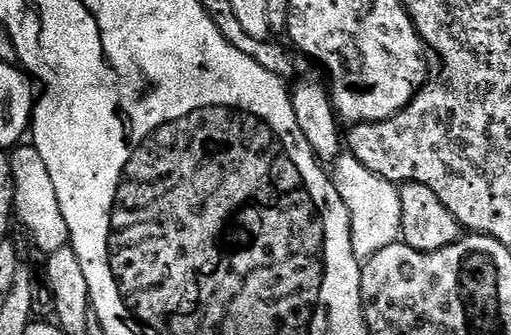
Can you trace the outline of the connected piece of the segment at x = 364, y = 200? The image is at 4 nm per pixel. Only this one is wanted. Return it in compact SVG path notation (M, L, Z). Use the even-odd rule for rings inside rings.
M344 154L335 160L333 179L337 194L341 194L351 215L351 234L355 237L355 256L358 260L372 260L378 252L400 239L401 198L396 185L373 174L373 170L365 170L365 166L361 166L361 162L357 162L357 158L350 154Z

